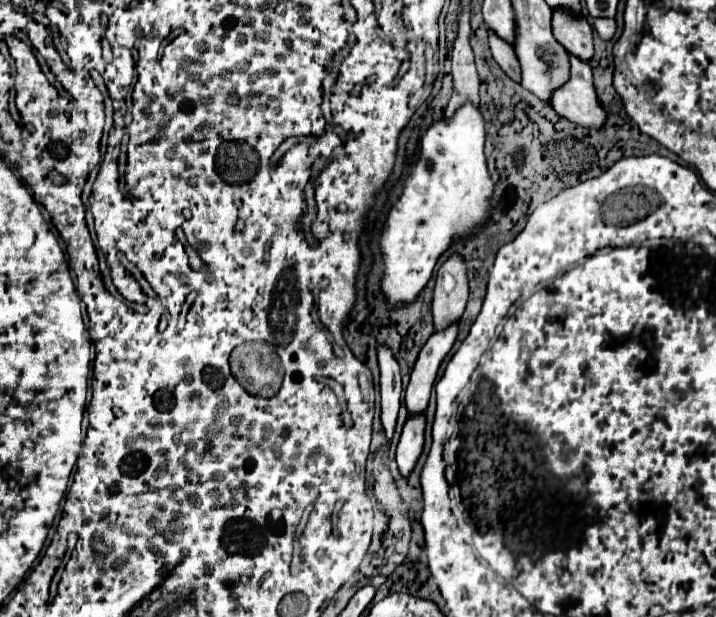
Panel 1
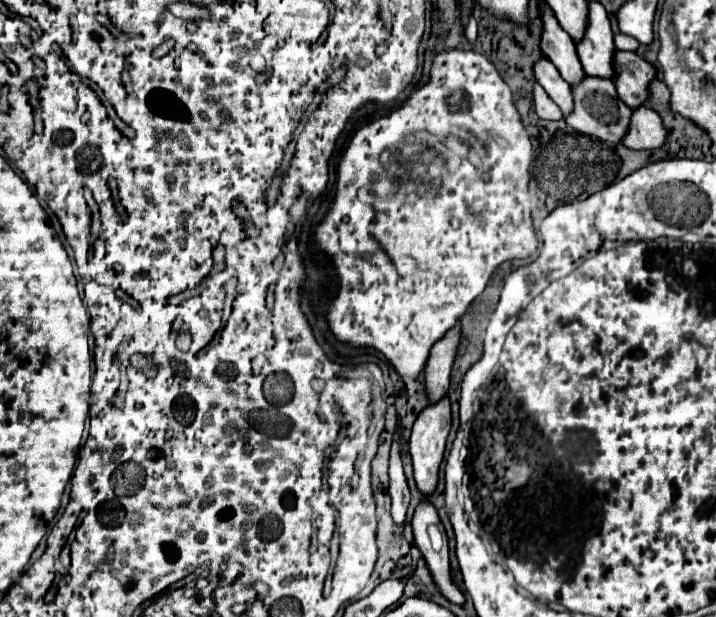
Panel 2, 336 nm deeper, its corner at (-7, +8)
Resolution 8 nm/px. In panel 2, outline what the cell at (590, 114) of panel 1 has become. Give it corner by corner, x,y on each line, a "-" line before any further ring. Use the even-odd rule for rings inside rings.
646,106
632,110
628,132
622,136
624,146
632,150
648,150
664,144
664,138
666,138
666,130
662,126
660,116
654,110

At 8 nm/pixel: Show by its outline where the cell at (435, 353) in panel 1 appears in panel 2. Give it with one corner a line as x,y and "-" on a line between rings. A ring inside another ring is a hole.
444,396
444,400
430,404
424,408
424,412
420,412
420,416
416,418
416,424
412,428
410,442
408,442
412,464
414,464
414,480
424,496
432,494
436,488
438,468
440,468
440,462
444,458
448,432
450,432
450,400
448,400
448,396

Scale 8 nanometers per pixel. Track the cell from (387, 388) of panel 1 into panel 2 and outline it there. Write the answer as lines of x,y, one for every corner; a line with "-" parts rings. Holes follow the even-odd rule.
396,432
394,440
392,440
388,476
390,476
390,488
388,488
388,492
392,496
392,518
394,518
394,522
398,526
402,526
404,524
404,516
406,516
406,508
408,508
408,502
410,502
410,490
408,490
404,468
402,468
400,432

